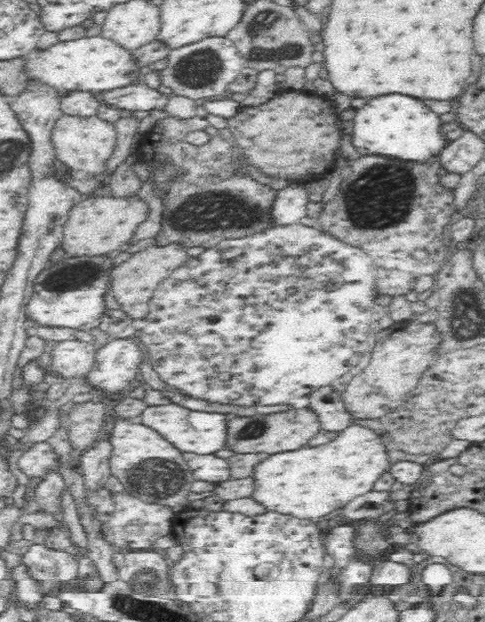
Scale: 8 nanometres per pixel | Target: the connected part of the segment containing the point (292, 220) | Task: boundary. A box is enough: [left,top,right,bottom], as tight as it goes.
[273,183,310,226]

